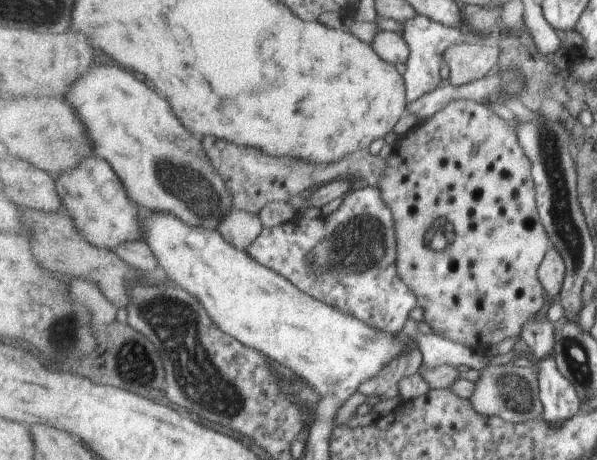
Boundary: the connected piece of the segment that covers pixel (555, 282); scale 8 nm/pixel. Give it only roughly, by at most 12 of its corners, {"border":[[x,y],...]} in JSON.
{"border":[[554,246],[545,256],[538,276],[546,295],[558,300],[567,266]]}

